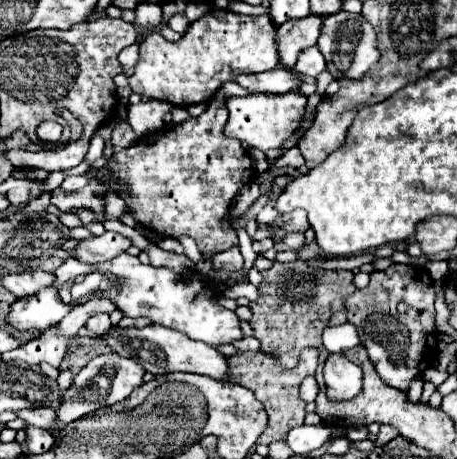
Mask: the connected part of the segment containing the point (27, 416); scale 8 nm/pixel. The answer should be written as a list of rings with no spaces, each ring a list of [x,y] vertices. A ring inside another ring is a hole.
[[[25,409],[25,411],[19,411],[17,413],[23,421],[35,425],[35,427],[41,427],[41,429],[47,429],[47,431],[55,431],[55,423],[57,423],[57,415],[53,409]]]

